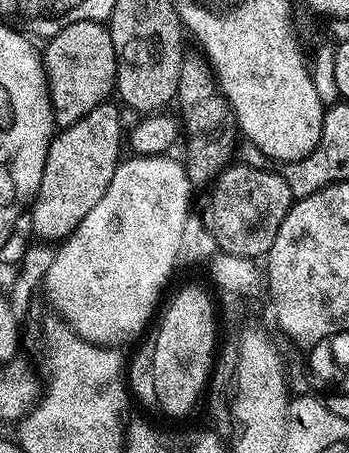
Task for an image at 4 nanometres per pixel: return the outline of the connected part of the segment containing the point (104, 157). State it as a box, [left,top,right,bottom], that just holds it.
[30,101,122,244]

